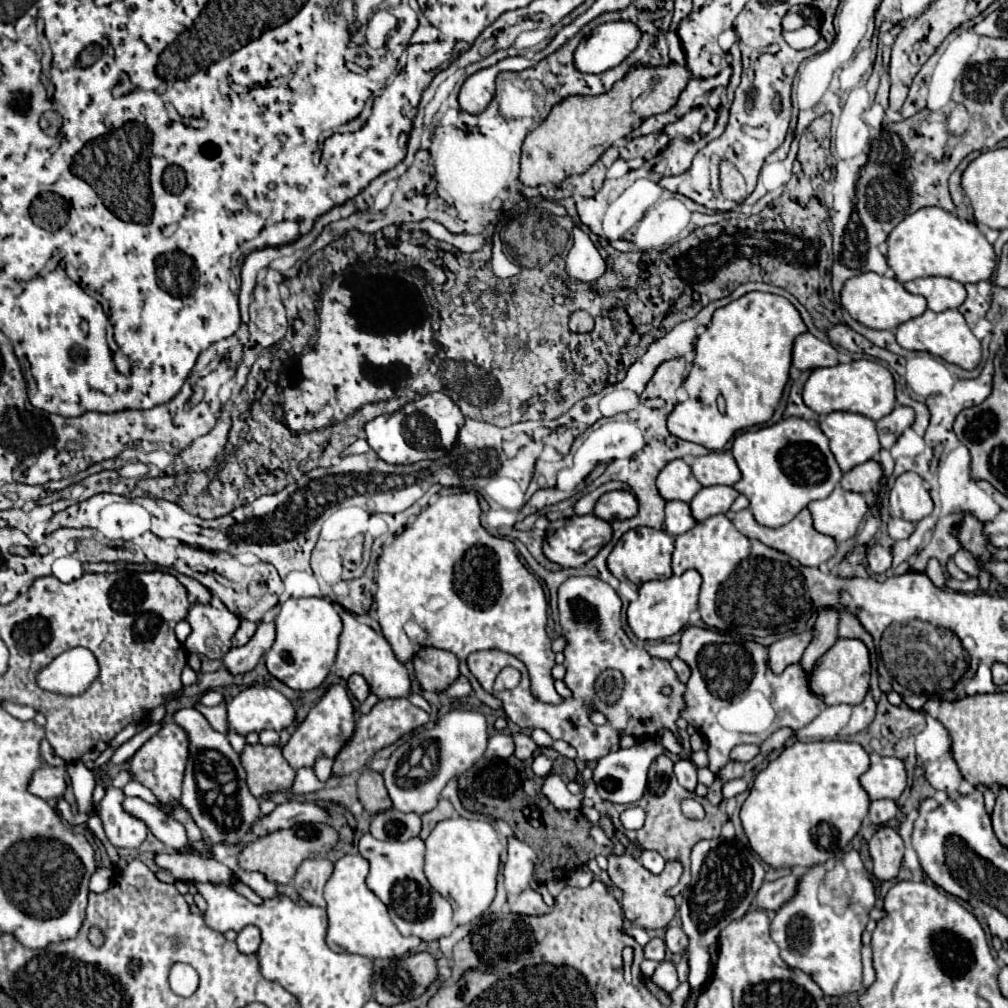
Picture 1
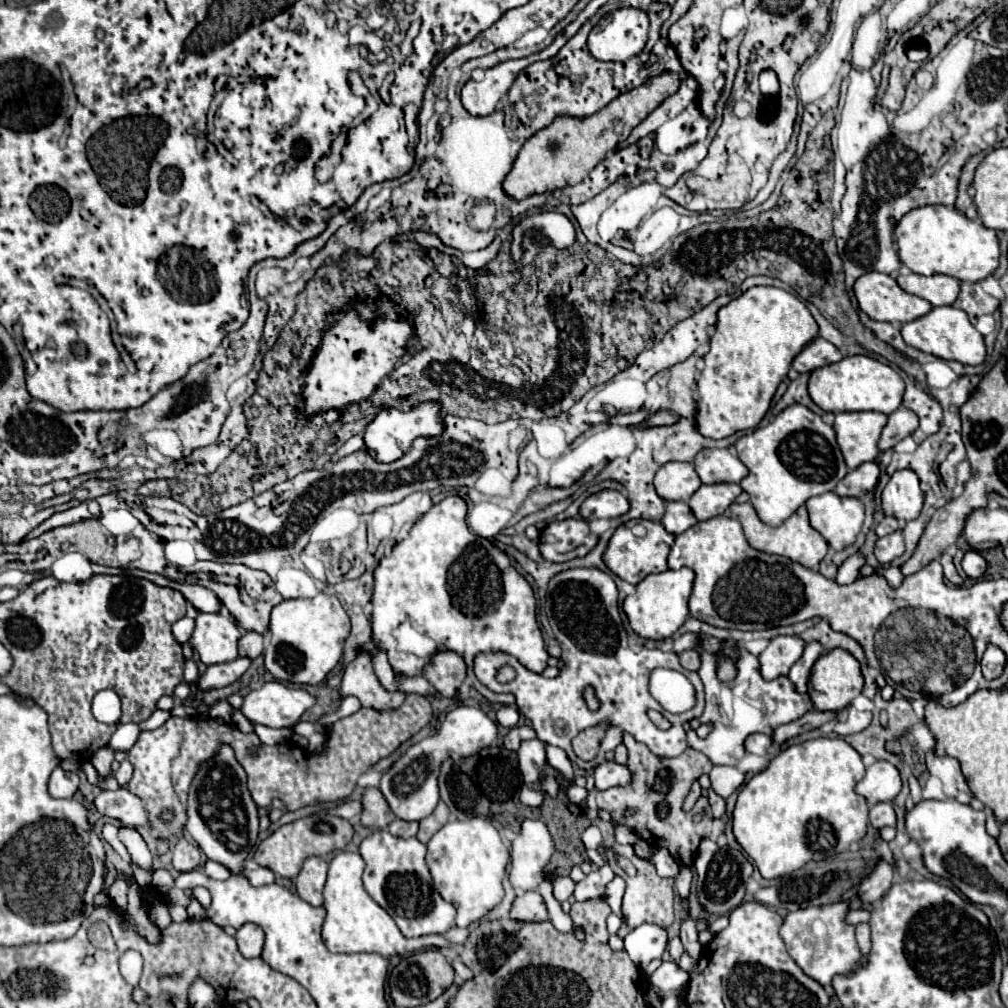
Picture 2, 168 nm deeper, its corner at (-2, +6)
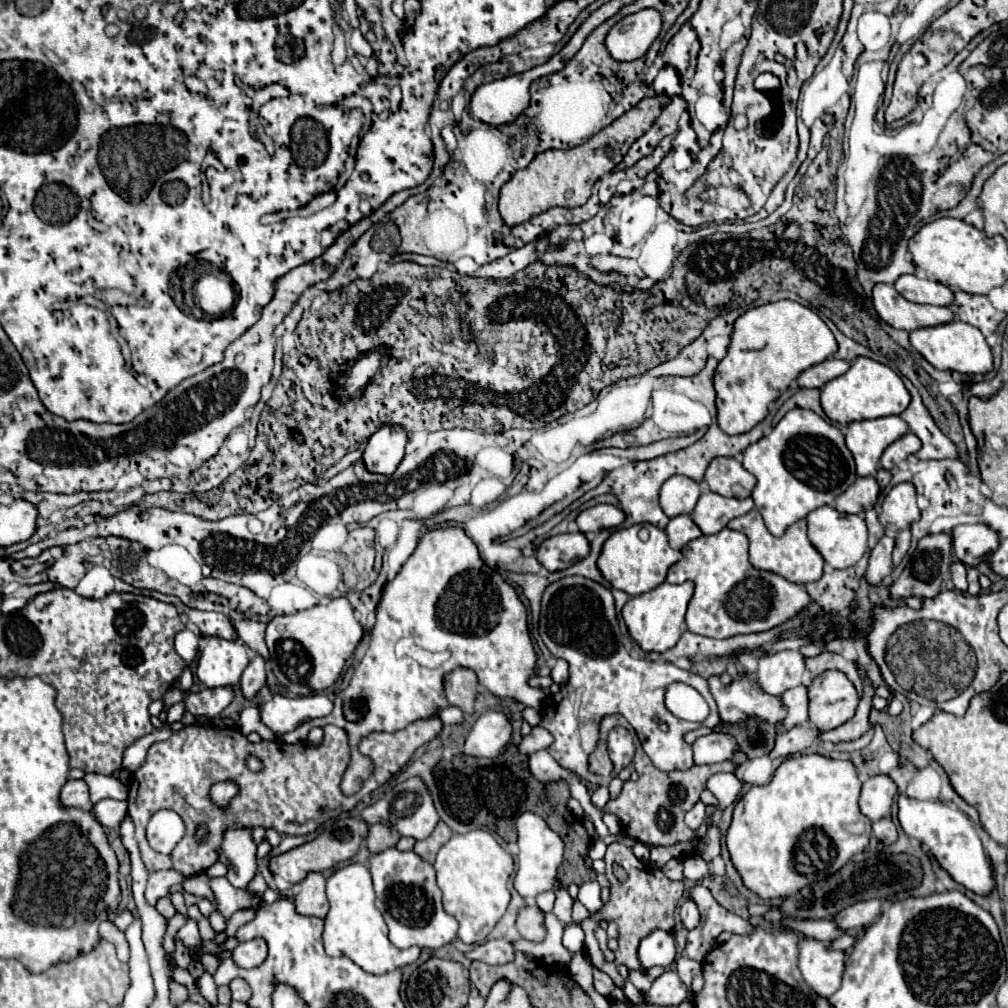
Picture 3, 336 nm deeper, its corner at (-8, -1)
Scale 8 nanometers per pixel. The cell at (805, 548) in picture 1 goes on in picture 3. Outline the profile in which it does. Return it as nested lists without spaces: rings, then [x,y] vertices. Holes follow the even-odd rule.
[[[751,510],[739,518],[733,518],[727,526],[743,532],[749,538],[749,558],[751,558],[753,568],[779,574],[793,584],[807,584],[807,582],[815,582],[821,578],[825,562],[807,538],[807,522],[805,520],[799,520],[793,526],[789,526],[781,538],[771,536],[771,532],[765,528],[763,518],[757,510]]]

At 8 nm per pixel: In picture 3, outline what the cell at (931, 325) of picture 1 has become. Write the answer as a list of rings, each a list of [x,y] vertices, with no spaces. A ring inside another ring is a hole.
[[[953,320],[949,324],[919,328],[911,332],[911,346],[937,370],[955,370],[961,374],[987,374],[993,370],[993,354],[985,336],[971,324]]]

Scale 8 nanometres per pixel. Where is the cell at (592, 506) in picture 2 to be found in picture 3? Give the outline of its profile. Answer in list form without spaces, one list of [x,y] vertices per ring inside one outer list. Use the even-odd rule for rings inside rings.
[[[597,504],[593,508],[583,510],[577,516],[577,526],[579,532],[597,532],[597,530],[609,530],[617,528],[625,520],[625,514],[611,504]]]

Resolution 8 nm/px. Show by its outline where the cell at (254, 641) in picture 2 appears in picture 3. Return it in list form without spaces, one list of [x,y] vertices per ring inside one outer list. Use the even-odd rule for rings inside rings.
[[[255,656],[241,676],[241,694],[247,700],[253,700],[263,686],[265,686],[265,660],[261,656]]]

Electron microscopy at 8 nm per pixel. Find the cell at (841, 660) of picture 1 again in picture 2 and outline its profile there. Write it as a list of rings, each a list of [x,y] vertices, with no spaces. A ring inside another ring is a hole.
[[[831,649],[831,653],[823,653],[815,661],[811,669],[809,685],[811,685],[809,695],[819,711],[841,711],[863,691],[865,679],[861,675],[859,661],[851,657],[851,653],[847,653],[845,649]]]

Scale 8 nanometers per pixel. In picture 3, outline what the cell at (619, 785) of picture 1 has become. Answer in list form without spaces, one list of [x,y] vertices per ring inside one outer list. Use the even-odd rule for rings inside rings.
[[[599,786],[599,788],[591,794],[591,802],[593,802],[593,806],[599,808],[599,810],[603,810],[603,806],[607,804],[607,800],[609,800],[609,792],[607,792],[607,788],[603,788],[603,786]]]

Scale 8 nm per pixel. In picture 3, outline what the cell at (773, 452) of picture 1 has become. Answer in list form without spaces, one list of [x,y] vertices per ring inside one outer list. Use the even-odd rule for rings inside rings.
[[[803,408],[789,410],[779,420],[779,424],[771,430],[771,434],[761,438],[759,442],[751,444],[743,452],[743,456],[745,456],[743,466],[757,478],[757,486],[755,486],[751,498],[755,502],[755,508],[763,516],[767,530],[773,536],[781,536],[791,524],[805,518],[809,512],[813,512],[821,506],[833,506],[837,496],[843,494],[857,480],[855,462],[853,462],[851,452],[845,446],[843,432],[839,428],[835,428],[833,424],[825,422],[815,412],[809,412],[809,410],[803,410]]]

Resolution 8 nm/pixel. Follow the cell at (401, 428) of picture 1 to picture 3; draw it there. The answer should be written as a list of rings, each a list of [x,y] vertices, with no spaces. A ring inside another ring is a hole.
[[[383,426],[375,432],[363,452],[363,462],[369,472],[375,474],[393,474],[399,462],[403,460],[407,436],[399,426]]]

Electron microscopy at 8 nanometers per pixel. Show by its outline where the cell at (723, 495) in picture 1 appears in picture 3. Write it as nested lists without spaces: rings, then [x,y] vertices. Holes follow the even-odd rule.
[[[705,492],[699,496],[695,510],[691,512],[693,522],[701,528],[703,534],[717,534],[727,526],[729,520],[747,514],[753,510],[753,500],[745,498],[727,498],[715,492]]]

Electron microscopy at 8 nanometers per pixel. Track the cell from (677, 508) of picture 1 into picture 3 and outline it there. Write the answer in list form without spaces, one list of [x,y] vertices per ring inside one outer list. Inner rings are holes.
[[[687,514],[671,518],[667,528],[665,528],[665,532],[667,532],[671,548],[677,548],[677,550],[681,550],[687,542],[691,542],[691,540],[701,536],[701,530],[697,528],[697,524]]]

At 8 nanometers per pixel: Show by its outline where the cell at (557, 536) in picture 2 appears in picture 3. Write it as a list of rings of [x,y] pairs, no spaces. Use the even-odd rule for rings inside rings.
[[[581,532],[575,534],[557,534],[545,538],[537,548],[537,560],[549,572],[565,570],[571,564],[583,560],[589,554],[589,542]]]

